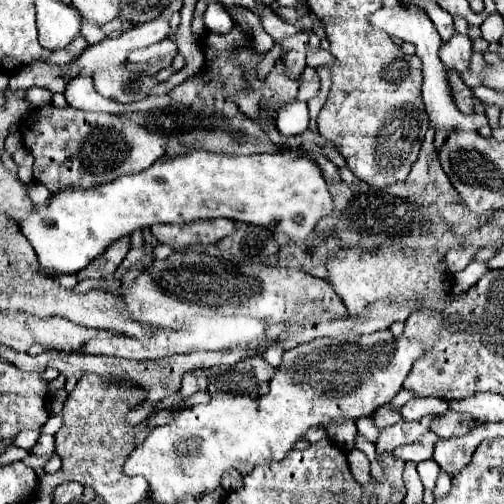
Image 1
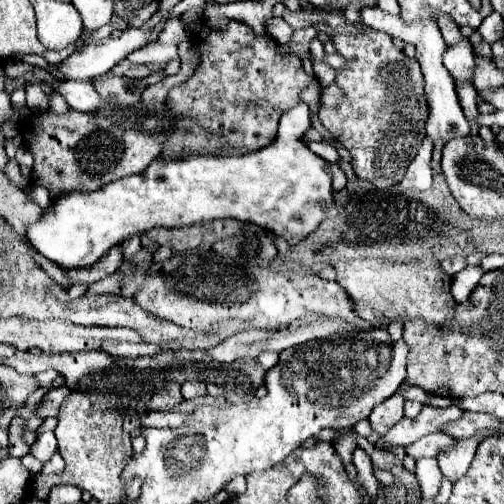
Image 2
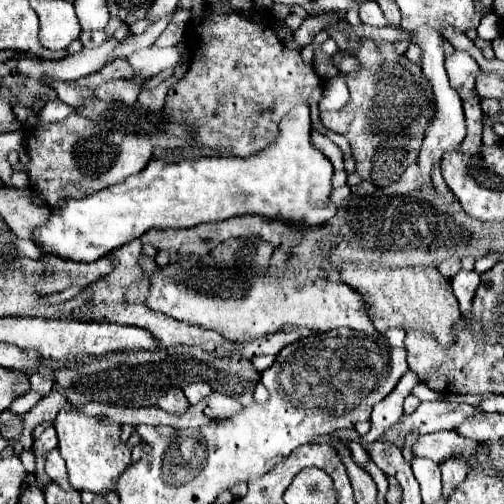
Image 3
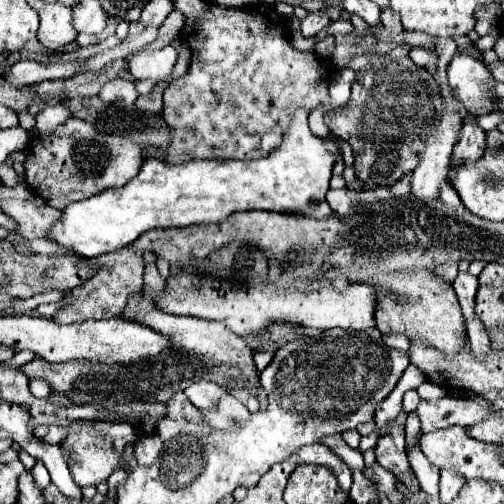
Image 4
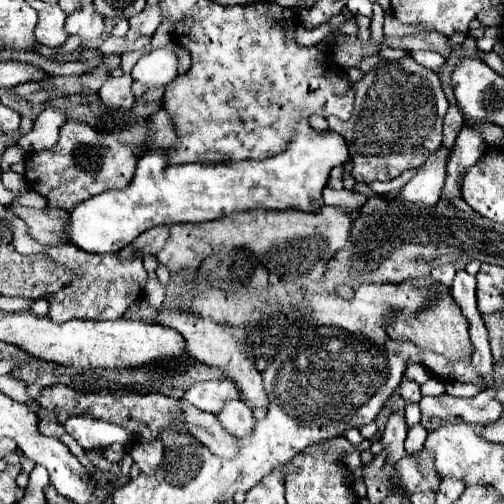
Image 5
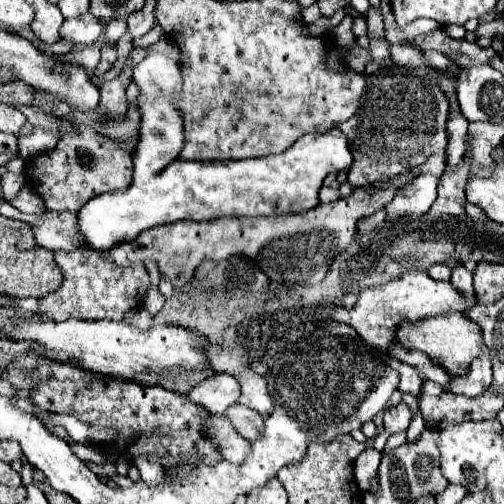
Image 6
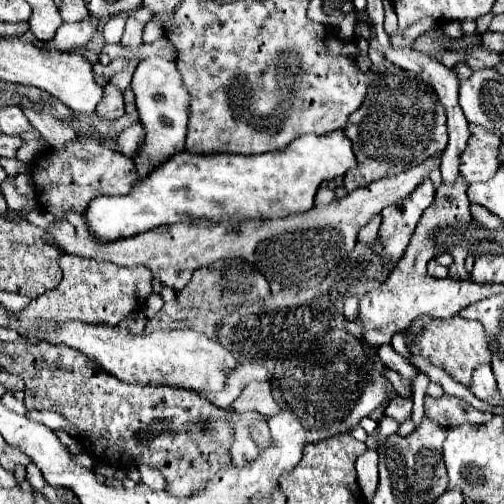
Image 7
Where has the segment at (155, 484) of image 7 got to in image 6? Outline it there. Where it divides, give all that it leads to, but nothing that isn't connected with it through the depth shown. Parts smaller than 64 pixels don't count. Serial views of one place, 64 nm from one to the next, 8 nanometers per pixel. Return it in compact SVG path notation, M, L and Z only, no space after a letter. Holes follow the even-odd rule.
M136 456L134 464L136 464L136 468L140 470L140 476L142 476L142 480L146 480L148 484L162 484L162 482L164 482L162 466L160 466L160 462L158 462L158 460Z

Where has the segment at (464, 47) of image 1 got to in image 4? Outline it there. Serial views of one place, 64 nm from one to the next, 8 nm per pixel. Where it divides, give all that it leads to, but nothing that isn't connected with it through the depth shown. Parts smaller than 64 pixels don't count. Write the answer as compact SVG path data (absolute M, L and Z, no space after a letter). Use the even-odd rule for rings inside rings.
M456 54L448 64L448 84L454 96L476 116L494 110L496 96L486 88L490 80L488 68L468 54Z

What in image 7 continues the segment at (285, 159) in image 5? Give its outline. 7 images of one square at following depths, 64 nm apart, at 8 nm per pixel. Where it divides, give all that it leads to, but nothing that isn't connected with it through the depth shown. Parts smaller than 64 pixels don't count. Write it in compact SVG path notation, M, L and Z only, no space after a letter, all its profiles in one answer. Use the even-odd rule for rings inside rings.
M332 130L322 136L304 134L280 152L258 156L198 156L180 152L158 166L146 180L137 180L130 194L94 198L84 216L88 230L100 242L114 242L164 224L198 218L210 218L212 222L282 218L310 210L318 186L324 180L346 174L354 166L356 158L344 130Z

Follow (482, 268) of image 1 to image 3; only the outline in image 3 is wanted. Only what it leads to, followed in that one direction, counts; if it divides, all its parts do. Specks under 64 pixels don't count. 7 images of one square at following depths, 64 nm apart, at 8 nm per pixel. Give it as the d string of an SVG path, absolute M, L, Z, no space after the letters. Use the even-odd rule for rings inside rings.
M460 270L452 278L452 290L454 290L454 296L456 296L462 312L470 310L470 302L472 302L472 296L474 296L478 284L480 284L480 274L476 270Z

